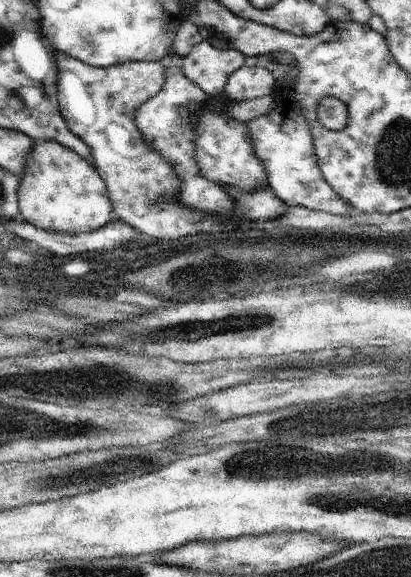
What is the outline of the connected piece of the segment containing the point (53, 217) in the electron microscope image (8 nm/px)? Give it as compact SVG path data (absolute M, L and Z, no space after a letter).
M42 140L25 157L26 171L17 187L18 216L38 229L71 234L96 231L110 222L109 191L97 169L77 151L55 142Z

